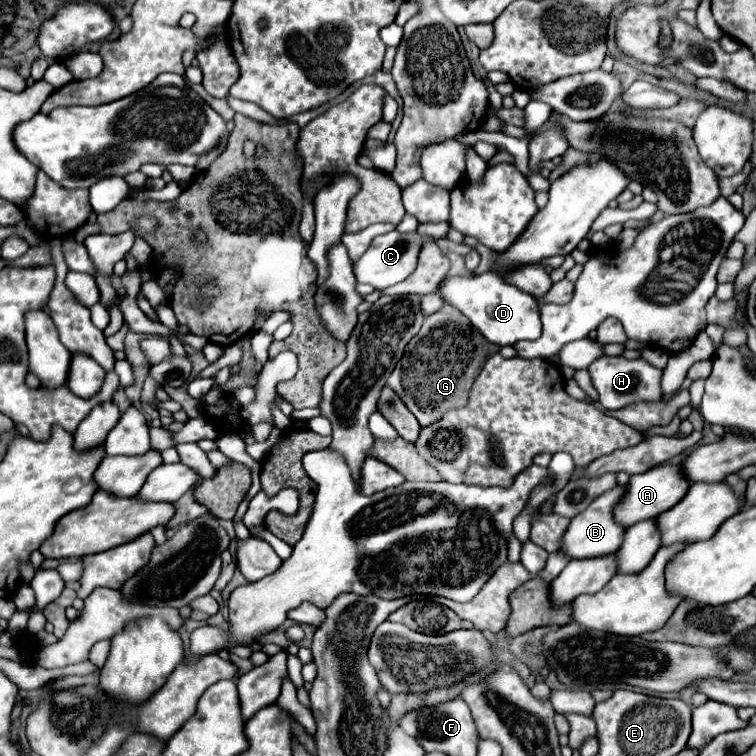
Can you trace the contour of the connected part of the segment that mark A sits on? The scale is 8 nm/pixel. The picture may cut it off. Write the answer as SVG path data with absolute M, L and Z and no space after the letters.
M660 465L660 467L654 467L646 473L634 475L634 477L630 477L630 481L626 485L626 495L614 507L614 519L622 527L630 527L638 521L658 517L660 513L674 507L686 495L688 487L690 487L690 483L684 479L678 465Z

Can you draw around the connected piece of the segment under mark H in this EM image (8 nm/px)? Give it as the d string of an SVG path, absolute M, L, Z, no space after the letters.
M598 357L590 367L588 373L592 383L600 395L600 403L604 409L620 409L636 401L660 401L662 389L660 379L662 371L646 363L644 359L624 359L624 357Z

